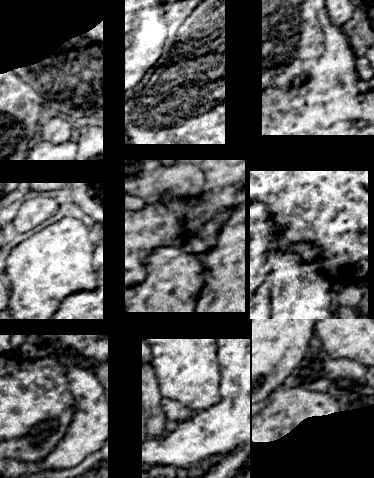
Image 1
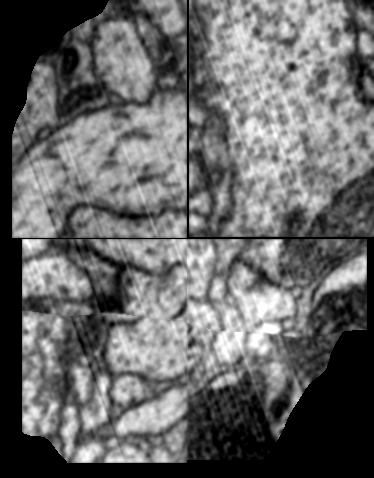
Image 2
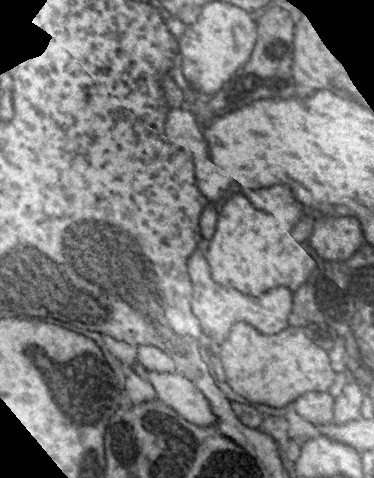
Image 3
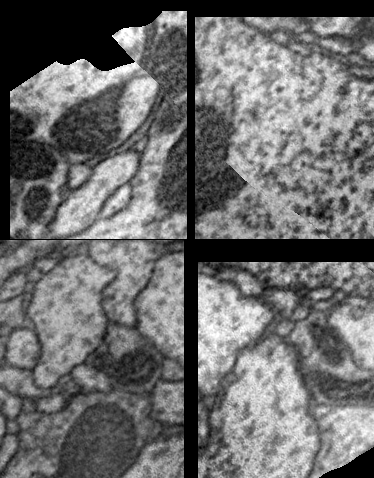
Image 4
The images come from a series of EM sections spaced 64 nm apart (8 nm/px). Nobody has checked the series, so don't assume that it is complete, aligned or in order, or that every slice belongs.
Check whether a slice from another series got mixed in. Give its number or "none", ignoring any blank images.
none

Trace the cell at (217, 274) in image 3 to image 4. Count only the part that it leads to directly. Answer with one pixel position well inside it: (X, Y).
(205, 323)

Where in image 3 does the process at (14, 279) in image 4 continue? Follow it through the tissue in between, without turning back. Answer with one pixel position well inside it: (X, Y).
(249, 415)

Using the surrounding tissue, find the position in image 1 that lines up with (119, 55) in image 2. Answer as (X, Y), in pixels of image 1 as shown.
(355, 337)

